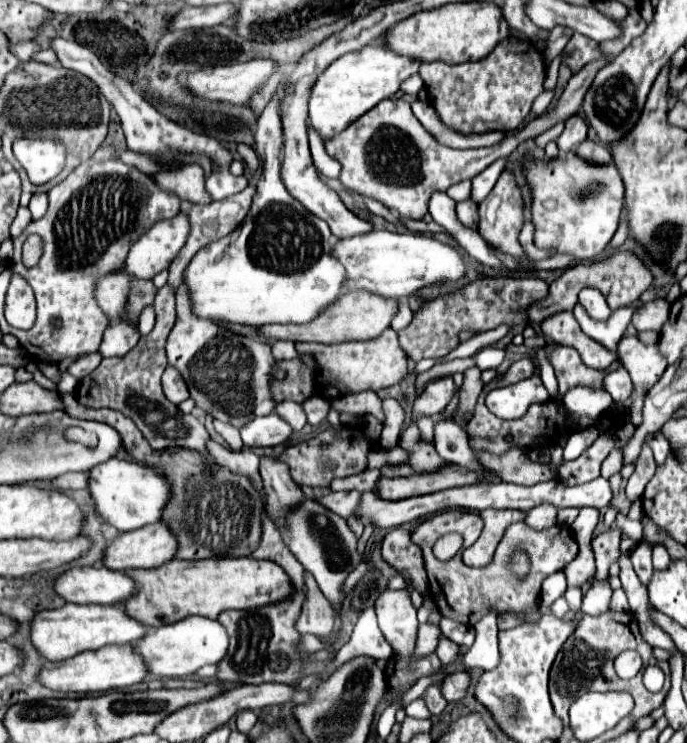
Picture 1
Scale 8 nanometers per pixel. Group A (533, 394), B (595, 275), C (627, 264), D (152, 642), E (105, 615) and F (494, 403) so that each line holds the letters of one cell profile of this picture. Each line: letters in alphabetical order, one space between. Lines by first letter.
A F
B C
D
E

